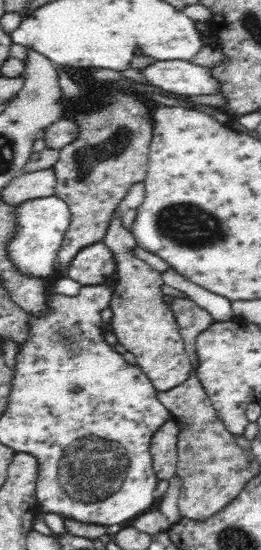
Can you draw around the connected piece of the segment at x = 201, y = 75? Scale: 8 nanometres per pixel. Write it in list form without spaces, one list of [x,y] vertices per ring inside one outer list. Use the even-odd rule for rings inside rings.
[[[184,59],[154,61],[138,69],[138,73],[150,83],[170,93],[180,95],[216,95],[218,83],[210,75],[210,69]]]

